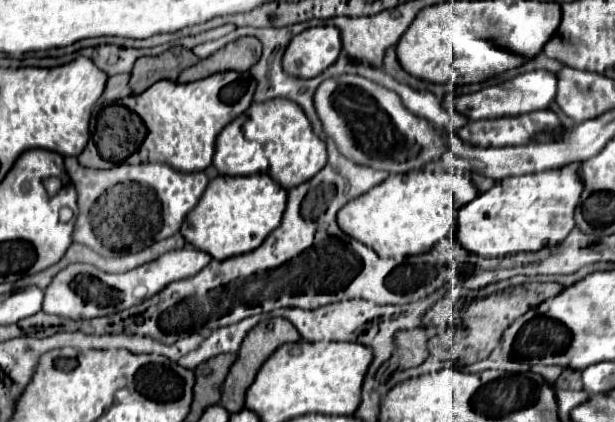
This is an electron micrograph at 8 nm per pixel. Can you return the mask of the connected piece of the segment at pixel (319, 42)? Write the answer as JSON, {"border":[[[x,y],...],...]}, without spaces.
{"border":[[[310,27],[296,35],[282,55],[282,69],[288,75],[310,79],[330,67],[342,49],[336,27]]]}

